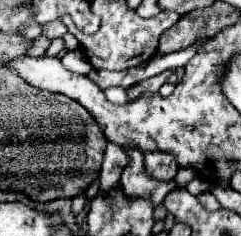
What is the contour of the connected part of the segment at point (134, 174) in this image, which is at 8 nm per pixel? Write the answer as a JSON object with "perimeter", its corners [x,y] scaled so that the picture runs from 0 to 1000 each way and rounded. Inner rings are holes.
{"perimeter":[[[548,619],[506,636],[539,669],[498,746],[498,771],[523,822],[573,822],[573,831],[622,839],[656,873],[705,805],[739,797],[730,763],[647,763],[639,746],[622,746],[598,703],[598,653],[573,627]]]}

